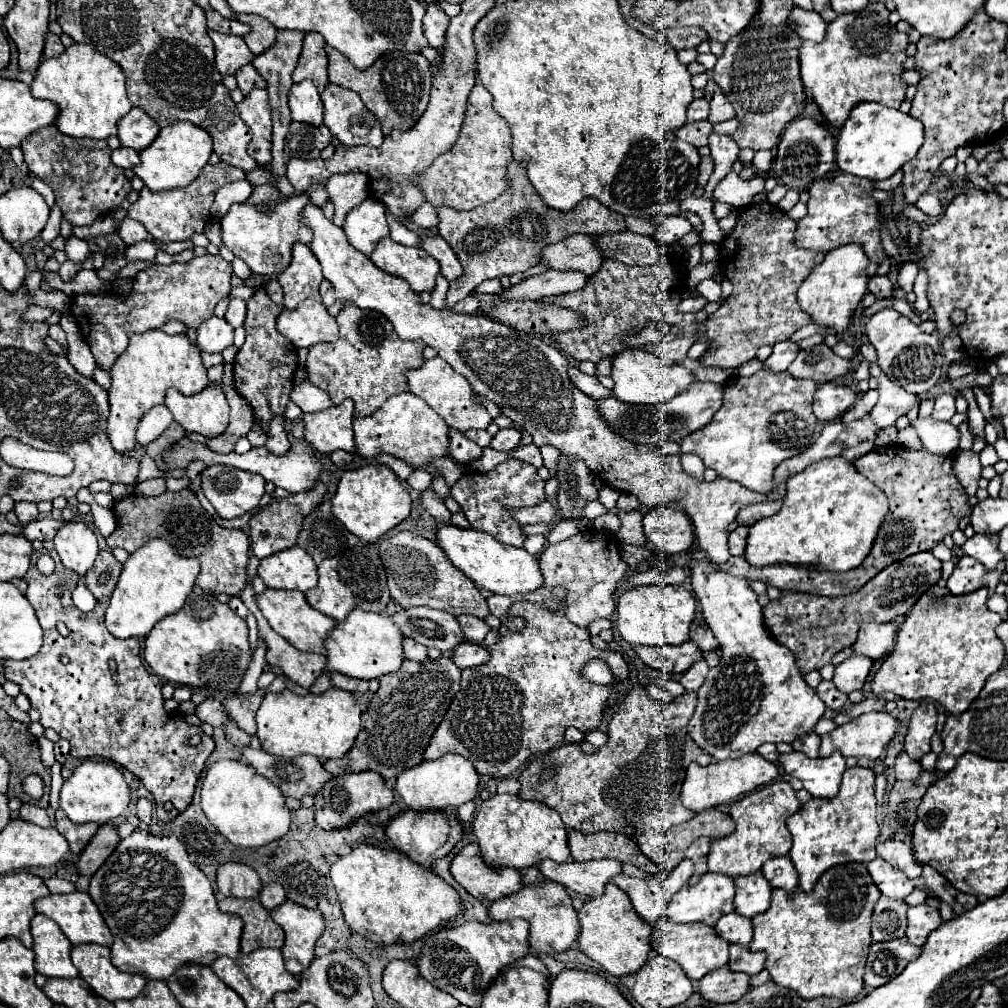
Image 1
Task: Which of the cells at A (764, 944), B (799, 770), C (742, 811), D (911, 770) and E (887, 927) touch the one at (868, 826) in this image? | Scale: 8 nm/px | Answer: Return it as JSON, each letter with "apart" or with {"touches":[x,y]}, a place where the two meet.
{"A":{"touches":[826,870]},"B":{"touches":[837,791]},"C":{"touches":[789,830]},"D":"apart","E":"apart"}

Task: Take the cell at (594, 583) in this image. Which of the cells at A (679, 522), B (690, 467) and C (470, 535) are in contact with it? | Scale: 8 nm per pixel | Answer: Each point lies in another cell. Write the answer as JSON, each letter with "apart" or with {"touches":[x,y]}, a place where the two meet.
{"A":"apart","B":"apart","C":{"touches":[541,573]}}

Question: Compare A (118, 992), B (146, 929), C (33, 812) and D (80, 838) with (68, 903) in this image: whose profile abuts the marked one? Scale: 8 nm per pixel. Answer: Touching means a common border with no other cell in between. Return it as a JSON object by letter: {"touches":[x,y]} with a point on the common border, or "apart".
{"A":{"touches":[92,942]},"B":{"touches":[102,917]},"C":"apart","D":"apart"}

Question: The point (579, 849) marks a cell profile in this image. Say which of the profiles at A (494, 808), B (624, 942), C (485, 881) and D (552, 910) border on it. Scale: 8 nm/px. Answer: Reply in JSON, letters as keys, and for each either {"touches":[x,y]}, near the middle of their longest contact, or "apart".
{"A":{"touches":[567,844]},"B":"apart","C":"apart","D":"apart"}

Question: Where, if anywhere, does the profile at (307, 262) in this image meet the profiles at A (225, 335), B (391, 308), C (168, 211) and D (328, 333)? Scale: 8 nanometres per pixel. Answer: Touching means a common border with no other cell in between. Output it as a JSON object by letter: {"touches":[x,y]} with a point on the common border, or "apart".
{"A":"apart","B":{"touches":[318,261]},"C":"apart","D":{"touches":[301,303]}}

